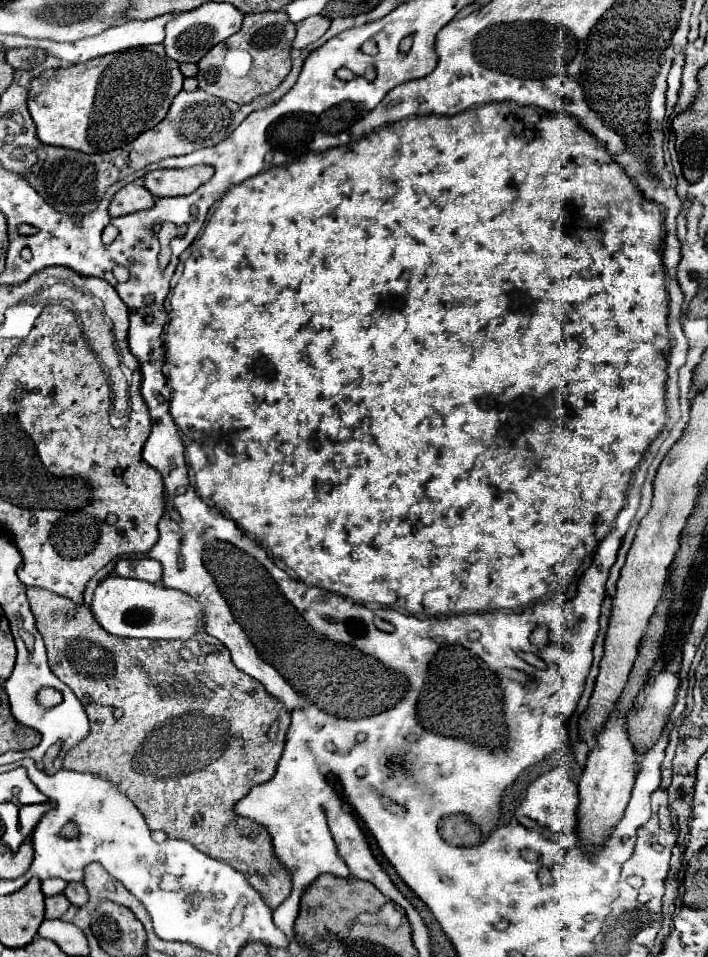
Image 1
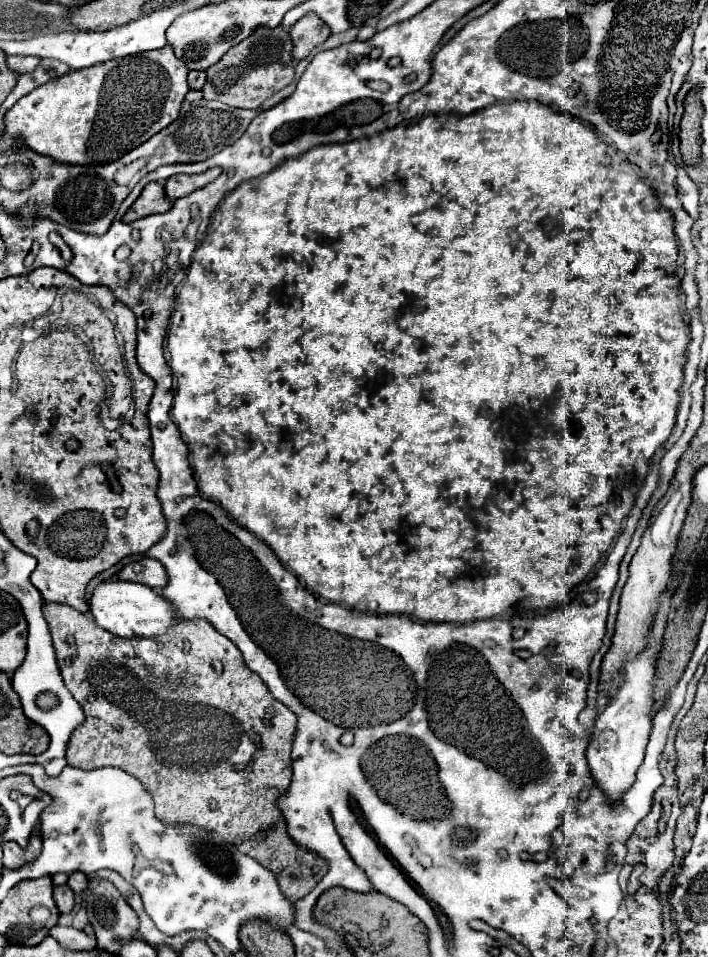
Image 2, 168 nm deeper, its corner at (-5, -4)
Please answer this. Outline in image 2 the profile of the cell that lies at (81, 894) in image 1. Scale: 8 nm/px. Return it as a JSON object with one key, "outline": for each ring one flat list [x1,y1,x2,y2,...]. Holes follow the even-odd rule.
{"outline":[[76,871,76,873,72,873,72,875,70,875,68,885,70,885,70,889,72,889,74,893,80,893,80,891,84,891,84,889,88,887,88,877,86,877,84,873]]}

